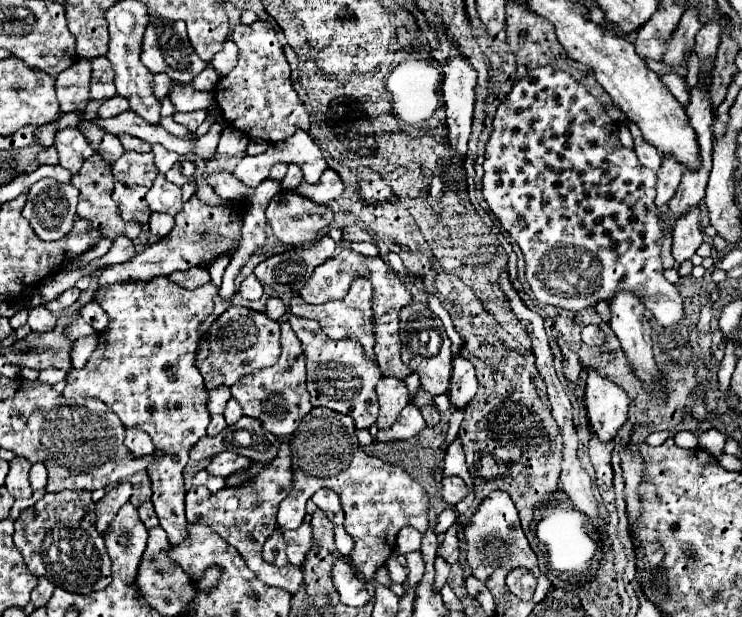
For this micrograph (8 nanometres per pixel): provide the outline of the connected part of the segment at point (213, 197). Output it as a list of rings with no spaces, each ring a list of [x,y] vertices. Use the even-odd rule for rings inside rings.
[[[208,184],[198,186],[195,194],[197,194],[197,198],[203,200],[205,204],[213,204],[213,206],[215,206],[215,204],[223,204],[223,202],[225,202],[225,200],[219,200],[219,196],[215,194],[215,190]]]

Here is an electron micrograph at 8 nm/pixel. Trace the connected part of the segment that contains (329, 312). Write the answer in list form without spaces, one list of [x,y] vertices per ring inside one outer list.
[[[355,276],[353,282],[351,282],[349,292],[345,294],[345,298],[341,298],[341,300],[329,300],[325,304],[309,304],[299,294],[295,294],[291,298],[289,310],[295,316],[305,316],[305,318],[311,318],[311,320],[319,322],[319,326],[323,328],[323,332],[329,338],[337,338],[337,340],[349,338],[349,340],[359,342],[363,346],[363,350],[365,350],[365,356],[369,360],[377,360],[377,356],[373,352],[373,342],[375,342],[375,334],[373,334],[375,316],[373,316],[371,302],[373,302],[373,286],[371,286],[371,280],[367,280],[367,276]]]

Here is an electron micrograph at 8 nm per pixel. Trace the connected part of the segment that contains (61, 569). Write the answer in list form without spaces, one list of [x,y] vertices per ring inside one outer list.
[[[47,492],[35,506],[25,508],[15,520],[13,542],[23,554],[27,568],[59,588],[75,594],[91,594],[103,590],[111,582],[111,560],[103,536],[95,526],[95,502],[91,500],[91,492]]]

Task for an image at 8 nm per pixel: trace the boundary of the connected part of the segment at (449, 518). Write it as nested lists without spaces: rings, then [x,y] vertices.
[[[449,506],[449,508],[445,508],[439,516],[441,516],[441,522],[437,524],[437,530],[435,530],[437,534],[439,534],[439,532],[445,532],[445,530],[455,522],[455,510]]]

